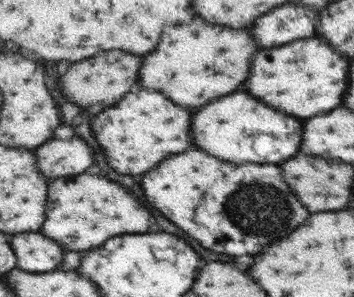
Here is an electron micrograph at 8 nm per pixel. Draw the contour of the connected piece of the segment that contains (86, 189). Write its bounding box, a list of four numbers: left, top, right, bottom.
[38,173,156,251]

